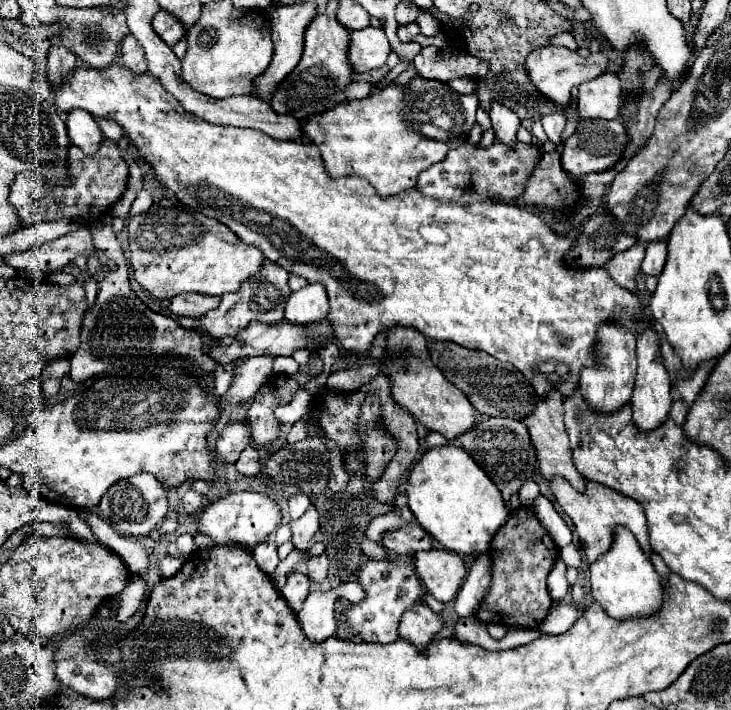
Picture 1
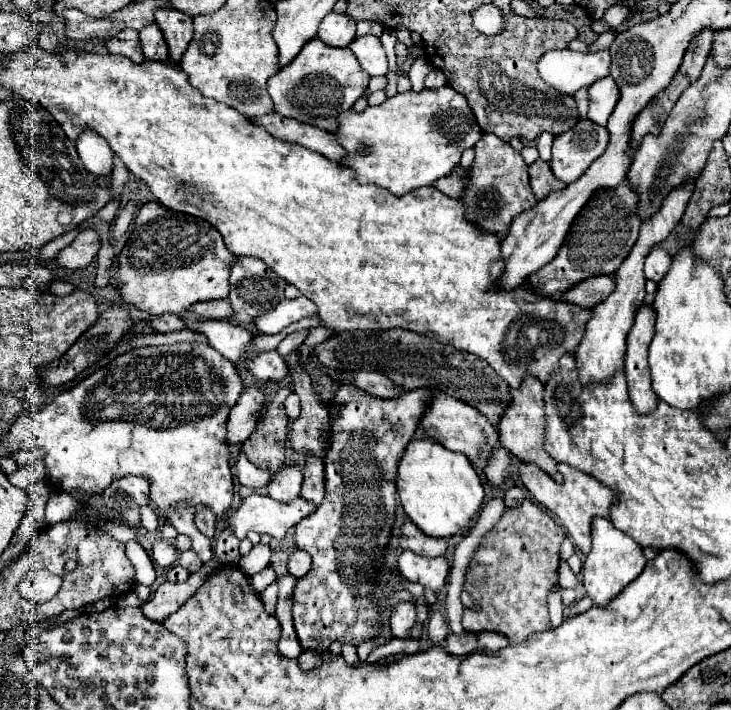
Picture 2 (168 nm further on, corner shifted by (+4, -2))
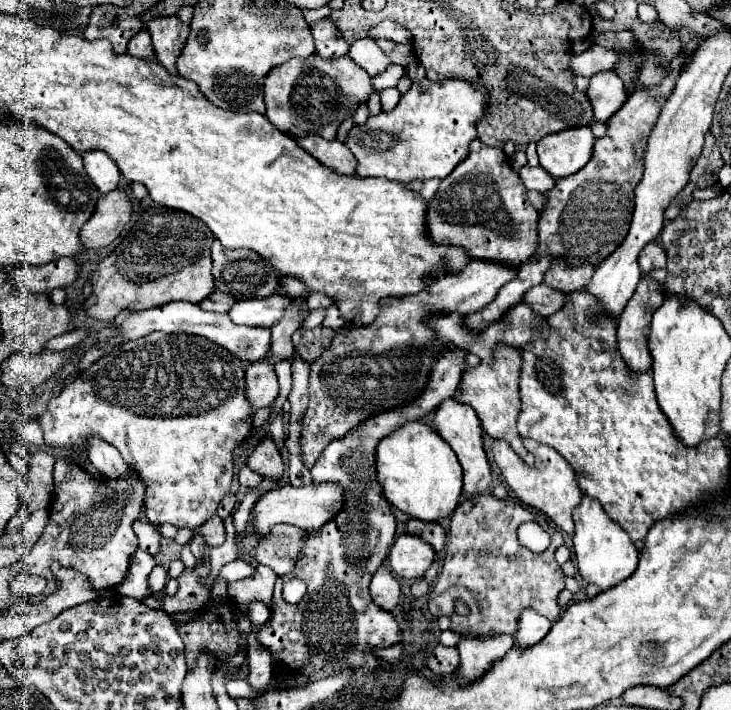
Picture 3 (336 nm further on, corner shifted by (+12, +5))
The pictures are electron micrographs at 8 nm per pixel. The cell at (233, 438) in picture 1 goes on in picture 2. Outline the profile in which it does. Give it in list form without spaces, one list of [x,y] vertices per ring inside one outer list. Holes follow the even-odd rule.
[[[248,387],[228,417],[228,443],[240,445],[244,443],[256,429],[256,423],[266,407],[266,395],[258,387]]]

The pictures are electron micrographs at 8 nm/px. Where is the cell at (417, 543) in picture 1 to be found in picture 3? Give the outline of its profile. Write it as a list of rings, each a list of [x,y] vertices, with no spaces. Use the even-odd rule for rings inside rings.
[[[408,520],[406,522],[406,534],[420,536],[424,542],[428,542],[436,552],[444,550],[446,544],[446,530],[438,522],[420,522],[420,520]]]

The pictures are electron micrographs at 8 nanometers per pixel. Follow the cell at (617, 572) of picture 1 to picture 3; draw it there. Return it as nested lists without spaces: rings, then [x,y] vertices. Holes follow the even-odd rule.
[[[584,496],[582,502],[574,510],[574,524],[576,524],[576,534],[574,534],[574,556],[576,556],[576,566],[580,576],[588,584],[596,584],[602,590],[616,586],[618,582],[626,580],[638,566],[638,550],[630,536],[608,518],[608,514],[600,508],[600,504],[594,498]]]

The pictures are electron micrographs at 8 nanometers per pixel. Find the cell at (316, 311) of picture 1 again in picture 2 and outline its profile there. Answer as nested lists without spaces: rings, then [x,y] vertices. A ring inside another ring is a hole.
[[[306,297],[284,299],[276,309],[260,313],[254,319],[254,327],[256,327],[256,331],[260,331],[264,335],[276,335],[282,329],[286,329],[290,323],[300,321],[314,313],[316,313],[316,305]]]

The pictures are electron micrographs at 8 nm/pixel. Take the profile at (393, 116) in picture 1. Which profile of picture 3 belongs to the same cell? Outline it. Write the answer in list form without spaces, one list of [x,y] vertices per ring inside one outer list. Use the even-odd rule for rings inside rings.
[[[442,80],[412,84],[412,90],[400,96],[400,102],[390,112],[370,116],[366,124],[354,126],[344,144],[358,160],[356,174],[382,176],[396,182],[412,182],[416,178],[446,178],[460,160],[468,154],[468,144],[476,138],[476,120],[484,112],[488,92],[482,86],[464,80]],[[380,132],[392,136],[392,142],[380,142]],[[364,134],[376,134],[376,142],[366,142]]]

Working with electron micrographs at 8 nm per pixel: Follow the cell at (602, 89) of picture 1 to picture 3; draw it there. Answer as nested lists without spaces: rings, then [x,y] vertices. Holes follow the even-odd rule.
[[[598,72],[596,76],[590,78],[590,86],[586,92],[594,120],[596,122],[608,122],[608,118],[626,102],[628,94],[624,92],[622,80],[612,72]]]

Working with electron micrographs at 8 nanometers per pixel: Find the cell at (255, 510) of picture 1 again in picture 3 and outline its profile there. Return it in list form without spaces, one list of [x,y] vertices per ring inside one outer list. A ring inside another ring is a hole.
[[[290,484],[278,486],[278,488],[266,492],[254,504],[252,528],[258,538],[268,536],[270,530],[274,528],[274,524],[280,524],[280,522],[294,524],[298,528],[320,528],[324,522],[328,522],[336,516],[340,506],[342,506],[342,490],[338,484],[320,484],[320,486],[308,484],[308,486],[300,486],[300,488],[294,488]]]

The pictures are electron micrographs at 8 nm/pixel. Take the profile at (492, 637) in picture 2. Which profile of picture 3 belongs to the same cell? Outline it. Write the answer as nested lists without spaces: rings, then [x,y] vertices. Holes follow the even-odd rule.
[[[488,636],[488,638],[466,638],[458,642],[460,666],[456,676],[460,682],[474,682],[480,678],[496,658],[502,658],[514,644],[514,636]]]

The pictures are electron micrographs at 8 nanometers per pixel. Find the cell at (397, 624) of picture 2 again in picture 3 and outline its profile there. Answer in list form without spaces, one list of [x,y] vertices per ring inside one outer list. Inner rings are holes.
[[[380,568],[372,582],[370,582],[370,594],[372,594],[372,600],[384,608],[384,610],[394,610],[398,604],[400,604],[400,584],[398,580],[392,576],[392,572],[388,568]]]

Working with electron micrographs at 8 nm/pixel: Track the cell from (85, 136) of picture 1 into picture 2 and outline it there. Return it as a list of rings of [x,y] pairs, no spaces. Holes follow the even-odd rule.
[[[84,131],[84,135],[80,135],[80,141],[76,141],[76,149],[86,171],[94,177],[106,177],[112,173],[114,155],[104,139],[92,135],[90,131]]]

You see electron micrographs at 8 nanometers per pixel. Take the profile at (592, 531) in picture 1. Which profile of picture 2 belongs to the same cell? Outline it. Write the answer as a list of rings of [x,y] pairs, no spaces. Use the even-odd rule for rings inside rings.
[[[522,463],[518,469],[518,475],[520,475],[520,481],[524,483],[524,487],[530,491],[530,495],[560,519],[562,527],[574,539],[578,549],[586,555],[590,551],[590,543],[592,543],[590,523],[596,515],[608,517],[608,511],[614,503],[614,491],[608,489],[606,485],[602,485],[600,481],[596,481],[592,475],[578,471],[566,463],[558,463],[558,471],[564,477],[562,485],[558,485],[554,479],[550,479],[550,475],[546,475],[540,467],[536,467],[532,463]]]

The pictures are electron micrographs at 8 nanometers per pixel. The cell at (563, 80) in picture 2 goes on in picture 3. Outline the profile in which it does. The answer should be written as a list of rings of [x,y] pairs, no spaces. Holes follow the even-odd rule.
[[[592,44],[588,50],[582,54],[572,56],[570,60],[570,70],[576,76],[594,76],[604,70],[614,70],[614,64],[618,62],[618,54],[612,48],[604,48],[598,44]]]

